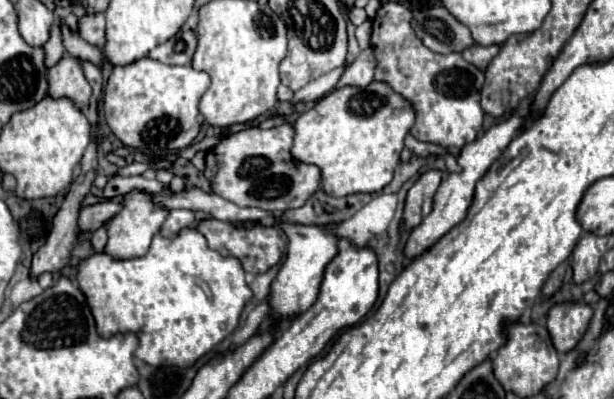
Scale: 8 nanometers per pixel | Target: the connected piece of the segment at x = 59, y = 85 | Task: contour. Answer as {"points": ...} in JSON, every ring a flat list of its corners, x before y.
{"points":[[64,55,54,67,48,69,48,95,52,97,70,97,78,107,86,107,92,95,92,89,82,73,78,57]]}

